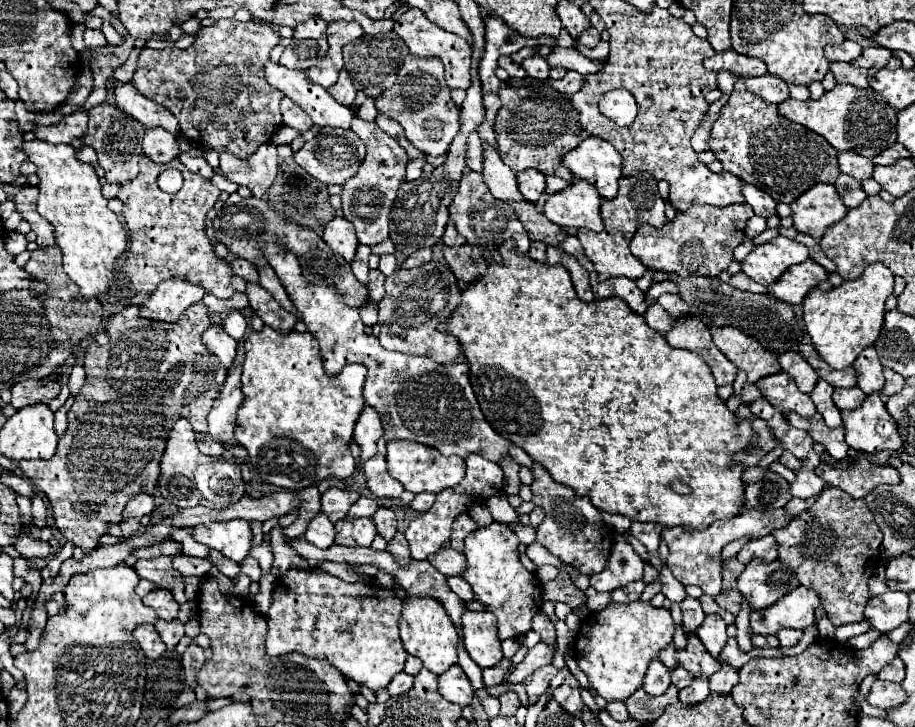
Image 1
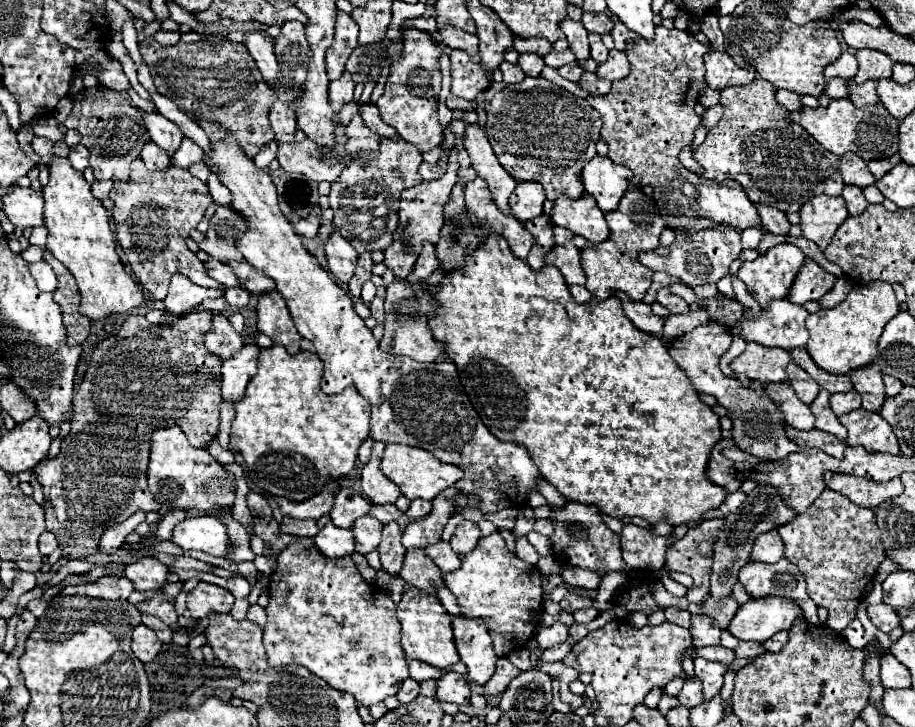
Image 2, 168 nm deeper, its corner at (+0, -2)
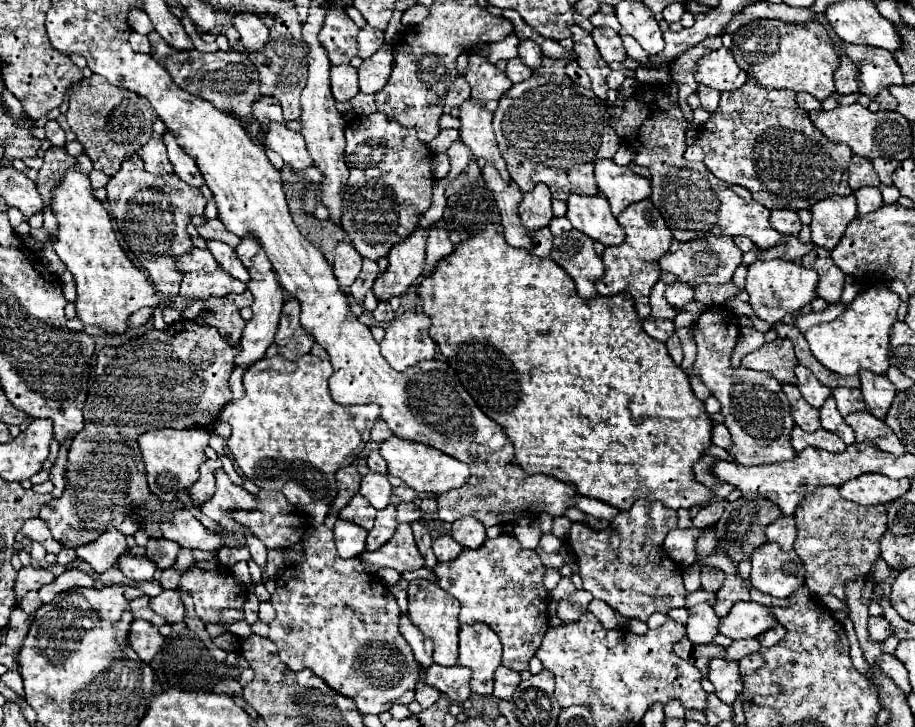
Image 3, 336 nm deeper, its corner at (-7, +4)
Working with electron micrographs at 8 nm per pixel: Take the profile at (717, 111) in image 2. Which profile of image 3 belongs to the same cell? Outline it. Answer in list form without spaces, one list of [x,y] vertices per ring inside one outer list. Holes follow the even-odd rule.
[[[699,86],[697,94],[699,94],[699,100],[701,100],[701,108],[707,110],[707,112],[715,112],[715,108],[719,106],[719,100],[721,100],[721,92],[713,90],[709,86]]]

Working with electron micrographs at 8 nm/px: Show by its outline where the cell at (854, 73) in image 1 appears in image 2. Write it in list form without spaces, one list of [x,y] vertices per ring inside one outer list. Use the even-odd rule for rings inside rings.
[[[850,82],[850,100],[854,106],[866,106],[866,104],[878,104],[880,98],[876,94],[876,82],[866,82],[858,86],[856,82]]]

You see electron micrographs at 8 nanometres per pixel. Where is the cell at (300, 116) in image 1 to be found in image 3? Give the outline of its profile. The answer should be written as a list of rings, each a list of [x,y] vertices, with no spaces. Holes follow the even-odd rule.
[[[263,96],[255,102],[255,108],[253,108],[253,116],[263,124],[263,126],[269,126],[271,122],[277,122],[277,124],[287,124],[287,120],[283,118],[283,108],[281,104],[273,98],[273,96]]]

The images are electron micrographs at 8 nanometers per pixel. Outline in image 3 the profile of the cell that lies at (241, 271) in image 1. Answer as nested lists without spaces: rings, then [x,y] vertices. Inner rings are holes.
[[[193,250],[187,256],[179,256],[179,268],[183,268],[183,272],[191,272],[191,270],[205,270],[205,272],[215,272],[221,270],[219,262],[215,260],[215,256],[211,252],[205,250]]]

